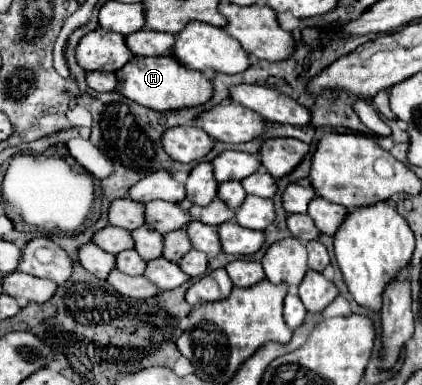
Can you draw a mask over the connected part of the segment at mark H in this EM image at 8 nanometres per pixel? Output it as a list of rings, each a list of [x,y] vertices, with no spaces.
[[[135,57],[127,63],[127,67],[123,67],[123,71],[117,71],[117,75],[117,91],[121,95],[127,95],[127,99],[161,113],[199,107],[213,97],[213,83],[201,71],[183,67],[175,57]]]

